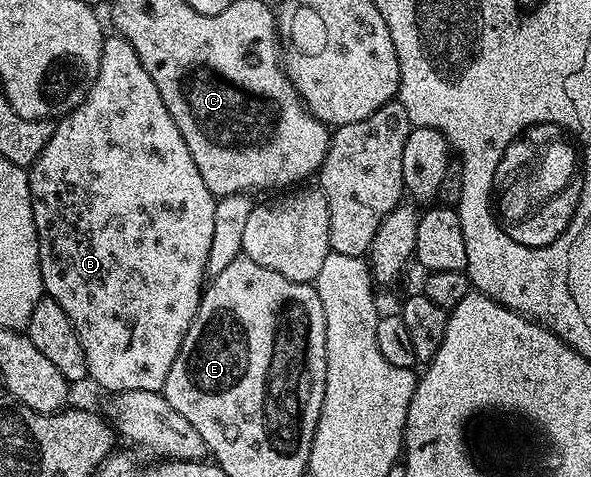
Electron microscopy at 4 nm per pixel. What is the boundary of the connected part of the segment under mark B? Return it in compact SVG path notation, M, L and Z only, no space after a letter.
M117 34L107 35L103 39L100 70L90 91L86 93L80 107L72 109L55 123L52 138L48 138L48 146L44 146L36 162L30 165L28 175L32 214L38 235L42 286L45 295L60 302L64 314L68 314L80 346L84 346L89 379L107 388L105 391L110 394L128 390L162 392L166 386L168 370L172 370L172 362L176 362L176 354L180 354L184 334L188 334L188 326L202 300L204 281L207 279L208 250L212 250L212 214L216 197L210 193L208 186L204 186L204 178L200 178L200 170L196 170L196 162L192 162L192 154L184 138L180 138L180 130L176 130L176 122L172 122L172 114L168 114L168 106L164 106L160 90L156 90L156 82L152 82L148 70L144 70L144 62L136 58L132 42Z

